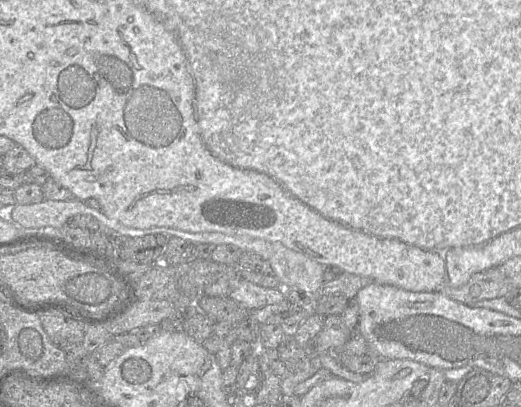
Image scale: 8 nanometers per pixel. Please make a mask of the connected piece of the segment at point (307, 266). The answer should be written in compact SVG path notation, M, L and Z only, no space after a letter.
M156 227L158 229L171 230L173 237L182 238L186 241L191 241L196 244L209 243L209 244L232 244L239 247L242 251L251 251L260 255L266 260L275 275L277 276L280 287L299 288L307 294L319 294L321 287L324 283L323 274L324 266L317 261L309 258L307 255L292 250L280 242L269 241L261 238L254 238L245 235L230 235L221 232L186 232L168 227Z

